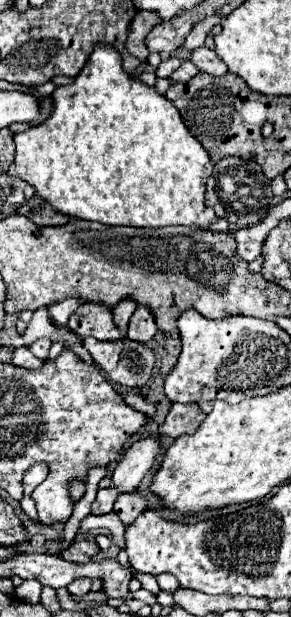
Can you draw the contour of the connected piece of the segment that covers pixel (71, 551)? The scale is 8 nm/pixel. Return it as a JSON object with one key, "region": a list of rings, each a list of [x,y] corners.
{"region":[[[74,540],[68,550],[62,552],[62,558],[68,562],[88,562],[96,556],[100,548],[94,540]]]}

